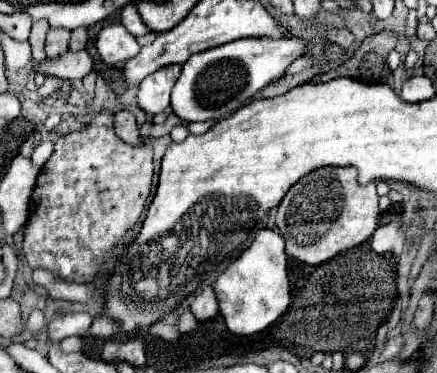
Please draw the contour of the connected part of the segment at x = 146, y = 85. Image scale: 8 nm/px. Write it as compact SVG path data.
M170 64L168 68L160 68L140 82L138 106L146 114L154 116L170 106L170 92L180 76L180 68L182 68L180 64Z

